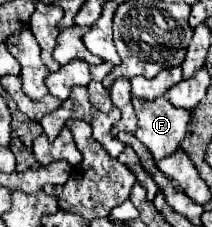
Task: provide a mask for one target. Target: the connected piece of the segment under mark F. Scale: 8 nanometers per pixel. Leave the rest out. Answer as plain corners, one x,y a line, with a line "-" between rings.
133,97
133,107
139,119
135,137
151,151
155,161
181,149
181,139
191,119
189,111
173,107
165,97
153,101

